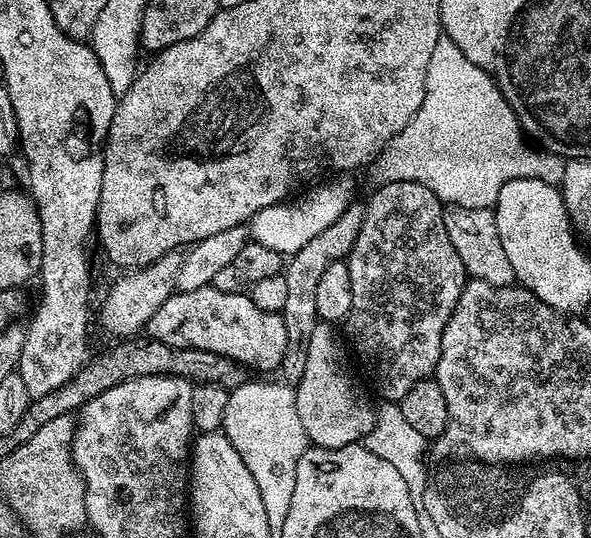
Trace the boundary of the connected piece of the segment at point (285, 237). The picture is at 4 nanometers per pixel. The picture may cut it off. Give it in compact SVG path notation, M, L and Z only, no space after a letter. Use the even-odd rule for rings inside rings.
M347 171L328 176L303 191L308 193L300 192L294 199L278 201L276 205L257 211L249 222L250 240L261 243L261 247L270 247L273 251L284 255L301 251L301 247L305 247L309 239L321 235L325 227L337 223L337 219L341 219L341 215L345 215L347 208L356 200L355 181L351 177L354 176Z

